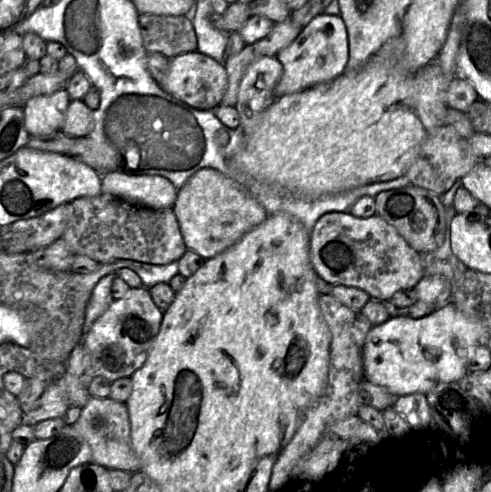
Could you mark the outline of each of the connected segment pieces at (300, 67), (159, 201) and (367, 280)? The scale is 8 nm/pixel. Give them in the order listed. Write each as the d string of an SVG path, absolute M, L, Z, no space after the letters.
M323 13L317 15L276 57L283 66L283 74L274 88L276 98L340 76L345 72L349 60L348 33L342 17Z
M113 171L102 176L102 193L153 209L172 208L178 189L167 178Z
M345 212L322 215L310 234L310 259L317 275L326 283L359 288L378 301L389 301L396 292L413 289L424 276L421 254L376 214L369 218L357 218Z

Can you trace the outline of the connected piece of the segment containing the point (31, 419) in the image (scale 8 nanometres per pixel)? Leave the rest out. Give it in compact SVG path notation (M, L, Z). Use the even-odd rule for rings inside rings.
M54 382L44 390L32 409L24 413L23 423L35 426L43 420L63 417L68 409L66 392Z

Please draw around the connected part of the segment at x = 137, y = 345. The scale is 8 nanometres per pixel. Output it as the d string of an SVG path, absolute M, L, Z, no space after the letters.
M144 286L130 288L121 299L112 301L84 335L83 344L90 354L93 377L102 376L111 383L131 377L144 365L159 333L163 314Z

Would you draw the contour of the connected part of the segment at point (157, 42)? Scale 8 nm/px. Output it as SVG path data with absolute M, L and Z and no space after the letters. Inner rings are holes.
M139 14L139 28L144 49L169 59L197 51L197 36L190 16Z

